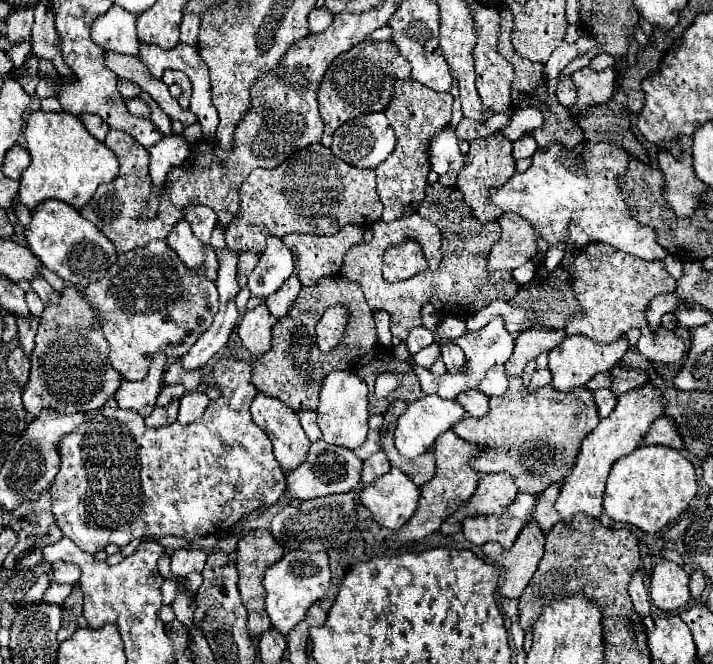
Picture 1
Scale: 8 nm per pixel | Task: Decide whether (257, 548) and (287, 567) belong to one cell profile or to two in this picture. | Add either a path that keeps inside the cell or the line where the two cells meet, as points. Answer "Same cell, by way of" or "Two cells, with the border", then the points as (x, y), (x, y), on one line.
Two cells, with the border (273, 627), (265, 607), (264, 574), (270, 566), (279, 562), (287, 553)

